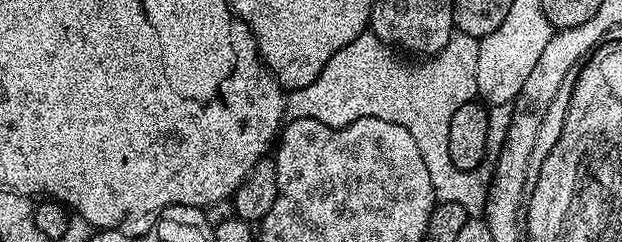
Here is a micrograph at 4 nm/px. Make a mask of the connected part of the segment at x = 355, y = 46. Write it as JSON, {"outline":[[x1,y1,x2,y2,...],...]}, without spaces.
{"outline":[[371,32,359,34,354,40,350,40,350,44,346,44,346,48,342,48,338,52,334,52,334,56,330,56,330,60,326,64,326,68,322,68,322,72,318,72,318,76,310,84,306,84,306,88,298,88,291,91,286,98,286,114,289,119,293,118,309,118,310,120,318,120,327,126,349,126,363,118,377,118,378,120,390,120,390,124,402,124,402,128,406,128,410,132,410,136,414,136,414,144,418,144,418,152,422,152,422,160,426,160,428,171,430,172,430,184,434,184,434,196,437,203,445,202,446,204,459,204,462,208,466,208,469,216,483,215,486,208,486,196,490,192,490,180,492,179,492,171,488,168,478,170,463,170,458,168,458,164,454,164,454,160,450,160,450,120,454,116,454,112,458,112,458,108,462,108,462,104,473,101,477,97,475,77,478,73,478,52,481,39,462,34,453,33,452,39,446,44,446,48,442,48,442,52,438,52,427,60,420,60,417,66,412,66,408,70,408,66,404,62,399,62,395,58,397,55,382,40,378,40,378,36]]}

